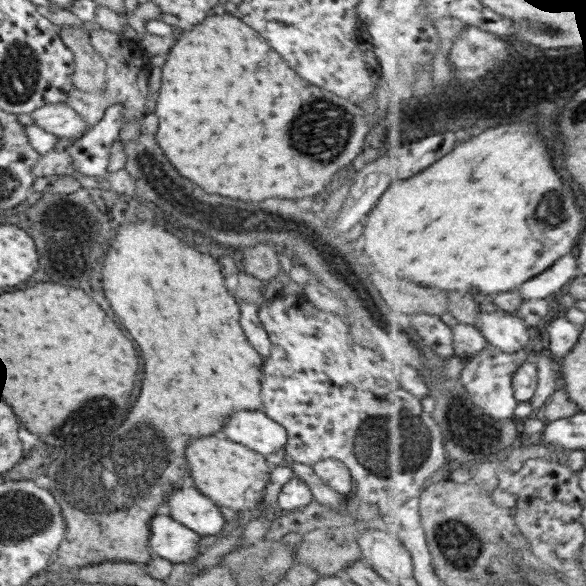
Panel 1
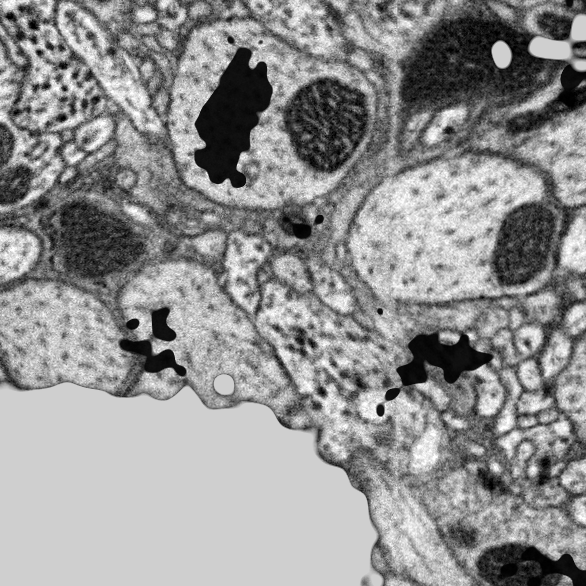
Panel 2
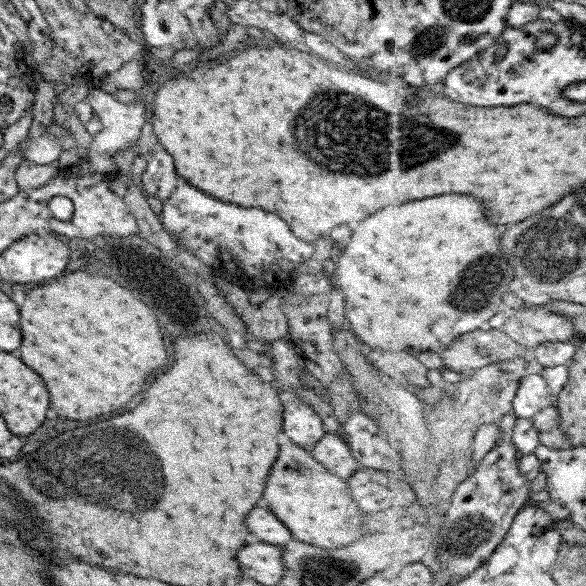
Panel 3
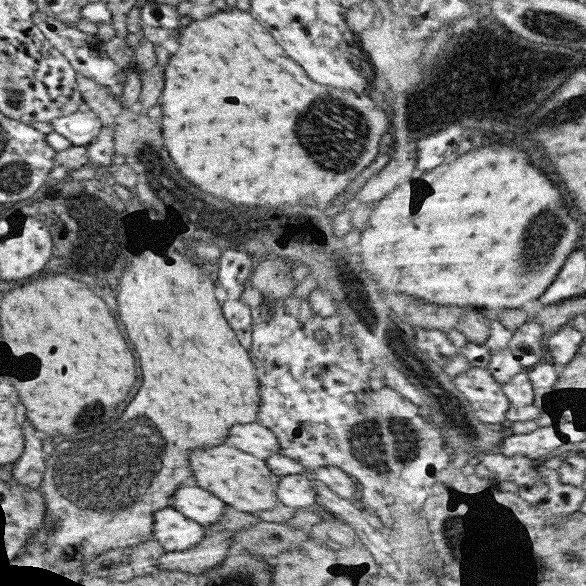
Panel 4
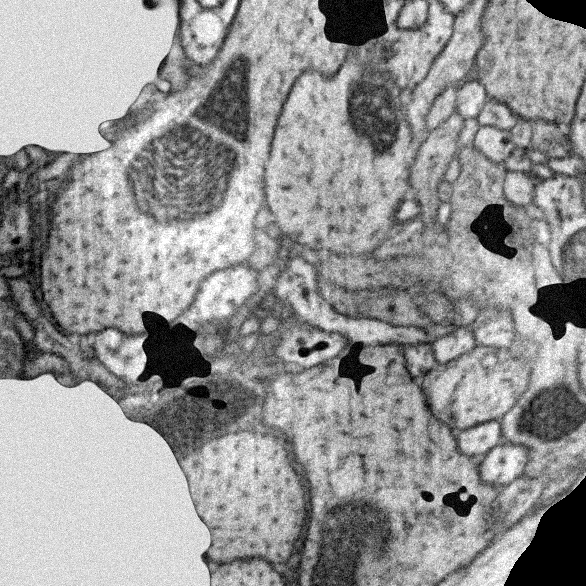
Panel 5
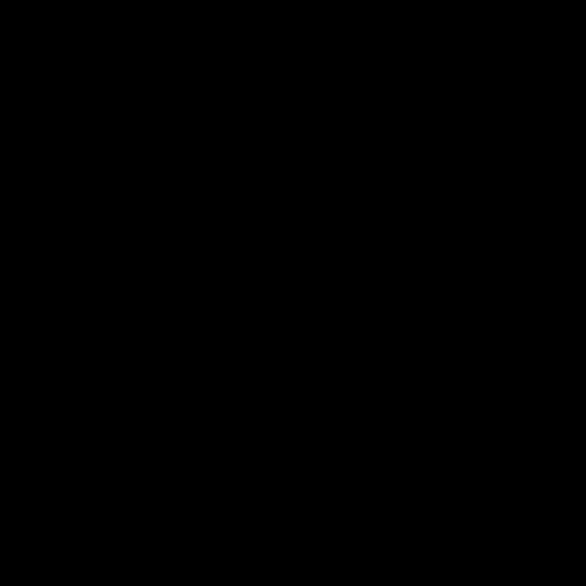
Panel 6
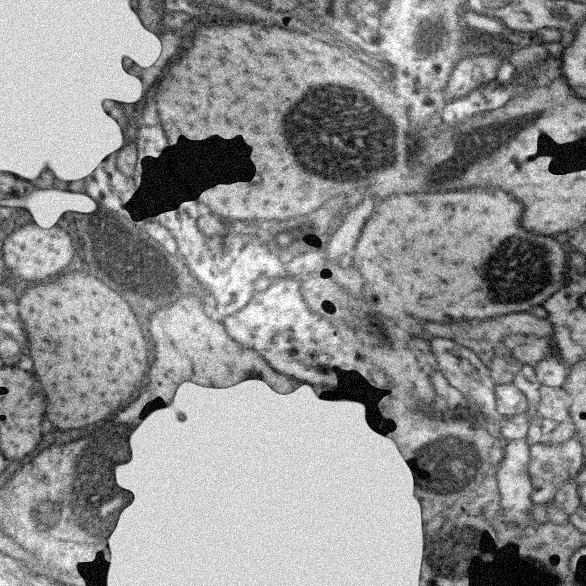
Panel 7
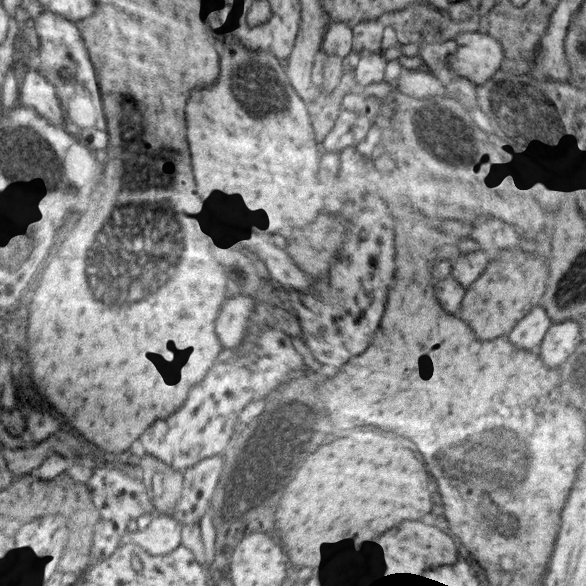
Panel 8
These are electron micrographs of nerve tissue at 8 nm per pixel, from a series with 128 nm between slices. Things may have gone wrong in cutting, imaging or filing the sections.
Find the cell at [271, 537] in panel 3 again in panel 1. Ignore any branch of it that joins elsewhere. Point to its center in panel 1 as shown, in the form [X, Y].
[187, 506]

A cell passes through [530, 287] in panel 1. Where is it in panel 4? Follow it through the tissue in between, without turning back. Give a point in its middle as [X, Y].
[575, 279]

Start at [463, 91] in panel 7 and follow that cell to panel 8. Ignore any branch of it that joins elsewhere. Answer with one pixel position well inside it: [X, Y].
[35, 89]

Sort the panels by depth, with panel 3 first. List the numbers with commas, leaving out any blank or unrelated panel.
3, 5, 8, 7, 2, 4, 1

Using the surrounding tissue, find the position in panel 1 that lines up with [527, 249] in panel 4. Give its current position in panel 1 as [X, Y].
[524, 241]

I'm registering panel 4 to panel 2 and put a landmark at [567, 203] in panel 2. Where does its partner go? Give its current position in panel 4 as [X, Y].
[575, 215]

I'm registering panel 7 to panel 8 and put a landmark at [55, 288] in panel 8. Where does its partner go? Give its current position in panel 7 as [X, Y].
[322, 55]

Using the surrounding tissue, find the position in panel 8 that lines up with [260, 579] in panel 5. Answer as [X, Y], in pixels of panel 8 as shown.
[413, 534]

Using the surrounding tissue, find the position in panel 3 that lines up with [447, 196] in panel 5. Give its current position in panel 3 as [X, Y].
[453, 379]

